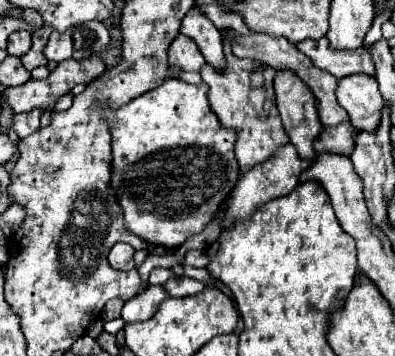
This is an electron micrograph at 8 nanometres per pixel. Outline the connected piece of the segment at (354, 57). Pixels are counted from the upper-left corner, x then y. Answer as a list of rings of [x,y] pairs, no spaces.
[[[323,37],[319,41],[307,39],[299,43],[297,49],[301,49],[319,69],[333,73],[337,79],[343,79],[355,73],[375,77],[373,59],[367,47],[359,47],[355,51],[337,51],[337,49],[331,49],[327,43],[327,37]]]

